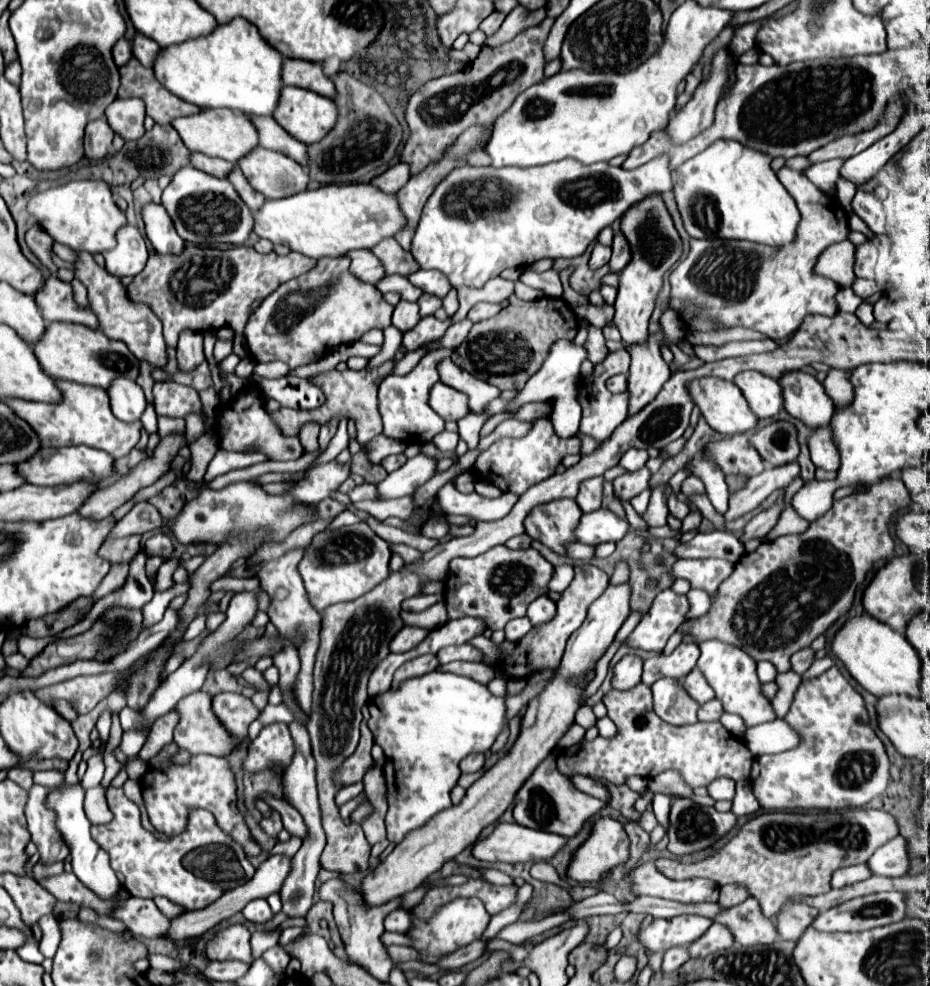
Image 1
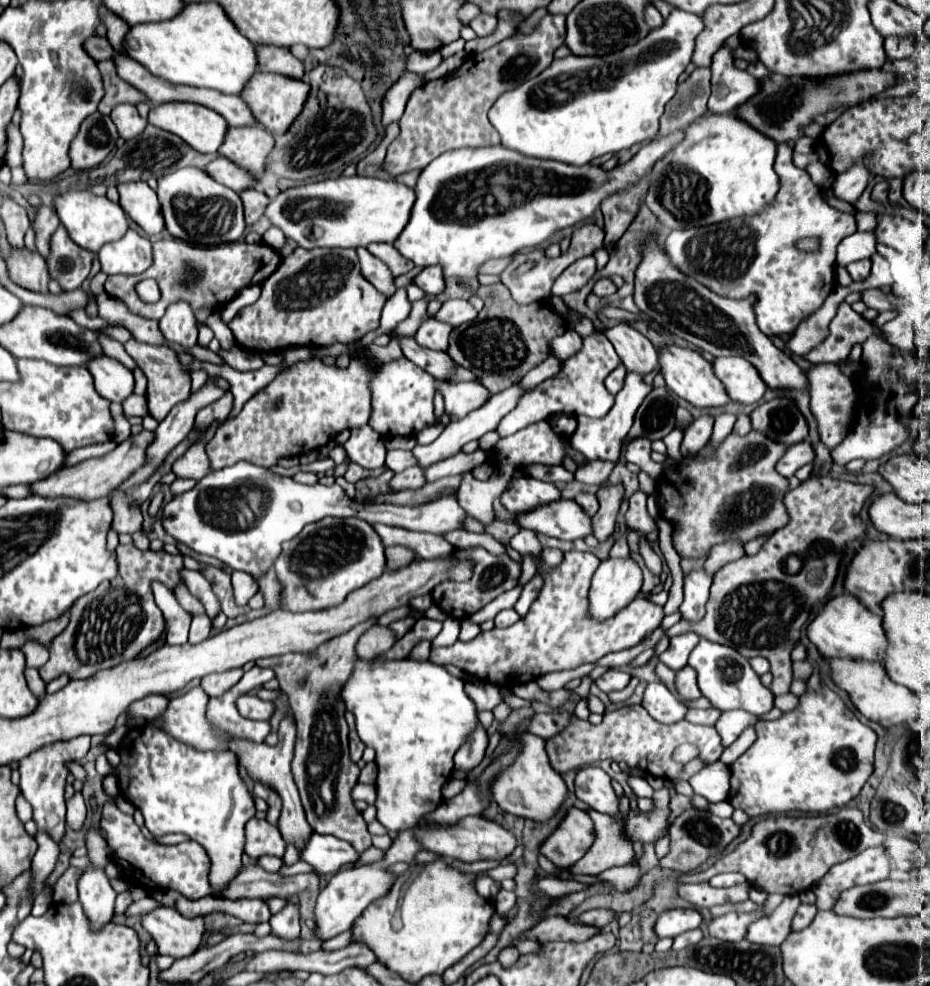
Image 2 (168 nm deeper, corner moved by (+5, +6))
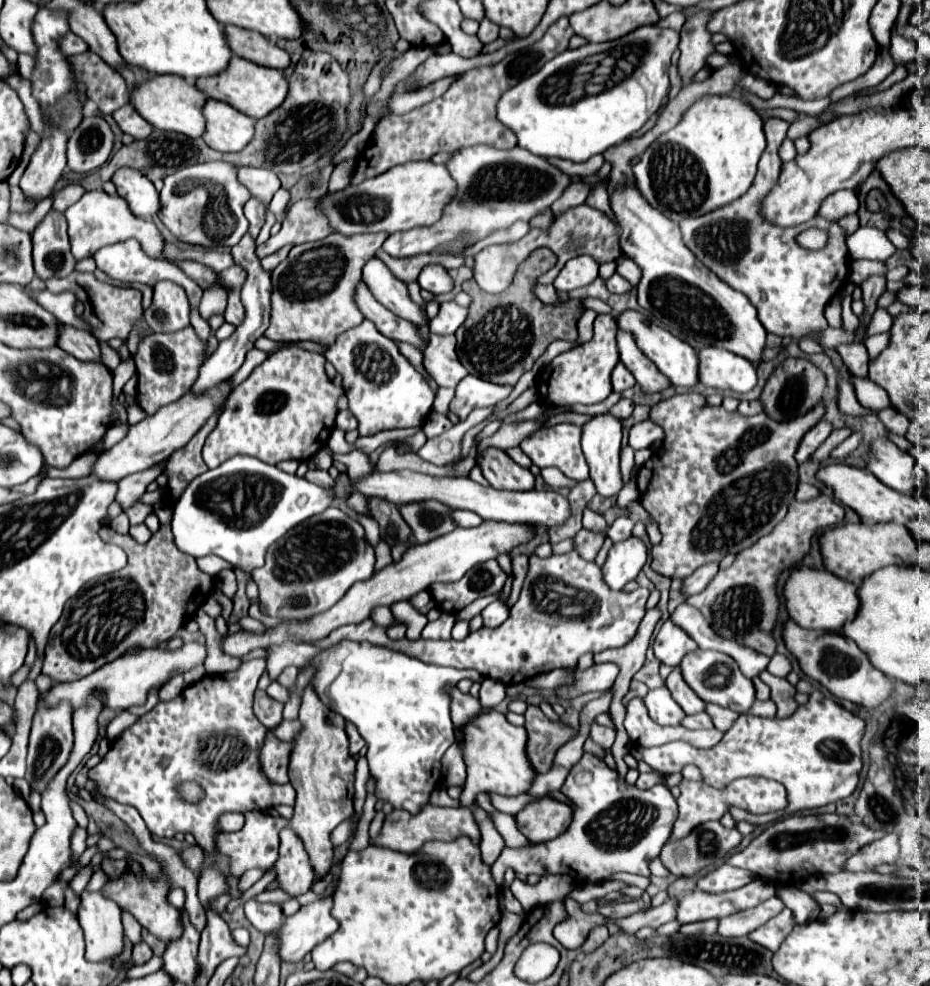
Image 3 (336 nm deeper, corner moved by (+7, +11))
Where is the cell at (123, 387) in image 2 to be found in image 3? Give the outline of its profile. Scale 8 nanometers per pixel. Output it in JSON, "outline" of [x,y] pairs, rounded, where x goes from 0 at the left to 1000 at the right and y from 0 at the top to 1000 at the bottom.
{"outline":[[[63,328],[61,334],[61,350],[76,358],[78,362],[87,364],[87,366],[106,366],[109,364],[109,356],[106,356],[106,346],[91,334],[78,332],[78,330],[70,330]]]}

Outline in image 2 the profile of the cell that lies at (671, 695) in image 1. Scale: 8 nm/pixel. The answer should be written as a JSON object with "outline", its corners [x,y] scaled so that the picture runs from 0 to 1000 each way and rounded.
{"outline":[[[711,692],[696,694],[689,714],[706,732],[713,734],[726,734],[739,724],[739,718]]]}

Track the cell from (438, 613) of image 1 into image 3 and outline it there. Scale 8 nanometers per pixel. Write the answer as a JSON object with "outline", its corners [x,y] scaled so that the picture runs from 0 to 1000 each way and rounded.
{"outline":[[[306,650],[302,654],[291,654],[289,658],[285,658],[287,666],[287,683],[292,690],[298,689],[298,685],[309,676],[309,674],[317,674],[317,676],[326,676],[339,662],[344,662],[346,658],[334,656],[330,652],[315,652],[315,650]]]}

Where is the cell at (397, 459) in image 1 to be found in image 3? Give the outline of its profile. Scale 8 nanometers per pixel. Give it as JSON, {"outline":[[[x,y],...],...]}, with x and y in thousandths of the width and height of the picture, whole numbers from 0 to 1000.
{"outline":[[[511,415],[504,419],[502,425],[498,425],[496,429],[487,431],[483,437],[466,443],[466,445],[459,445],[459,449],[451,455],[451,463],[455,463],[457,468],[466,470],[466,472],[481,472],[481,470],[487,470],[489,466],[494,466],[496,461],[496,447],[498,447],[498,441],[515,431],[524,421],[528,419],[528,415]]]}

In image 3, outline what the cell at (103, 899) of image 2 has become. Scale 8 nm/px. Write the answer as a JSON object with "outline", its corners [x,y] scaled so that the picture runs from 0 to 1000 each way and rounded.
{"outline":[[[106,904],[87,906],[85,938],[91,946],[91,973],[98,977],[124,975],[132,967],[132,938],[126,916],[113,912]]]}

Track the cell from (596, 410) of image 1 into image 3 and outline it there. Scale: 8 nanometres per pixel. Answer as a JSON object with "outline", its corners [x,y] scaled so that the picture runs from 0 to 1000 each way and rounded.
{"outline":[[[642,319],[638,328],[638,344],[633,348],[620,350],[603,360],[599,360],[577,382],[577,397],[580,403],[590,409],[590,411],[616,411],[616,409],[627,409],[627,411],[638,411],[655,403],[657,395],[657,376],[666,366],[666,356],[663,356],[663,330],[659,319]]]}

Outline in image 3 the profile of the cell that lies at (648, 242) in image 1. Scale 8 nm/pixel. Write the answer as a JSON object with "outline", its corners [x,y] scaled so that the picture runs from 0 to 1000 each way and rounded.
{"outline":[[[666,336],[663,352],[666,352],[666,362],[670,370],[681,378],[691,399],[698,401],[698,399],[706,399],[722,392],[722,386],[717,386],[715,380],[689,356],[685,356],[685,350],[676,338]]]}

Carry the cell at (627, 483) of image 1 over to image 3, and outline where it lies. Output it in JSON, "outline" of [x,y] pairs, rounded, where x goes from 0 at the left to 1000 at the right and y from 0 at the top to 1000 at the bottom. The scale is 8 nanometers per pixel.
{"outline":[[[625,537],[625,539],[616,545],[616,557],[618,557],[629,569],[638,569],[640,563],[644,561],[646,553],[648,553],[648,543],[633,541],[631,537]]]}

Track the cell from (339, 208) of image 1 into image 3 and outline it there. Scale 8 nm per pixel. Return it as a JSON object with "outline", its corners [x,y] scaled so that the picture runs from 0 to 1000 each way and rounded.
{"outline":[[[440,163],[440,165],[433,165],[433,167],[418,171],[416,175],[412,175],[408,180],[390,184],[384,190],[371,190],[362,196],[352,196],[345,204],[345,212],[354,220],[356,228],[367,238],[408,236],[408,234],[425,236],[425,234],[438,234],[444,230],[463,230],[466,226],[470,226],[474,222],[481,206],[489,200],[487,198],[489,194],[491,194],[491,186],[485,182],[478,167],[468,167],[466,163]]]}

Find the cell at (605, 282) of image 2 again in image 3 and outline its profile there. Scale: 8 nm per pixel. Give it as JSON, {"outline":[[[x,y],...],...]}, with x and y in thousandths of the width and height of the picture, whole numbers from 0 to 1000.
{"outline":[[[661,277],[657,283],[653,283],[653,293],[657,295],[657,297],[663,297],[663,299],[670,299],[670,297],[676,297],[681,291],[678,291],[678,287],[674,285],[674,283],[670,283],[666,277]]]}

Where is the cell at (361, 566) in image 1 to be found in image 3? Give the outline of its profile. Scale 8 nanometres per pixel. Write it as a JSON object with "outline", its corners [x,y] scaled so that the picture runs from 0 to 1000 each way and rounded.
{"outline":[[[352,514],[347,520],[341,520],[315,534],[302,549],[296,549],[285,561],[285,573],[270,579],[272,589],[278,593],[278,616],[283,624],[300,628],[330,628],[352,620],[360,614],[380,591],[392,589],[401,583],[403,559],[392,547],[392,539],[386,528],[377,526],[362,514]]]}

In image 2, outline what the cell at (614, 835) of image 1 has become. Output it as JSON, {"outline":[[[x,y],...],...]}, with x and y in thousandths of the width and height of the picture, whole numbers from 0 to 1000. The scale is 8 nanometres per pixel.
{"outline":[[[614,819],[601,840],[584,854],[582,866],[603,880],[614,880],[635,860],[640,838],[631,824]]]}

